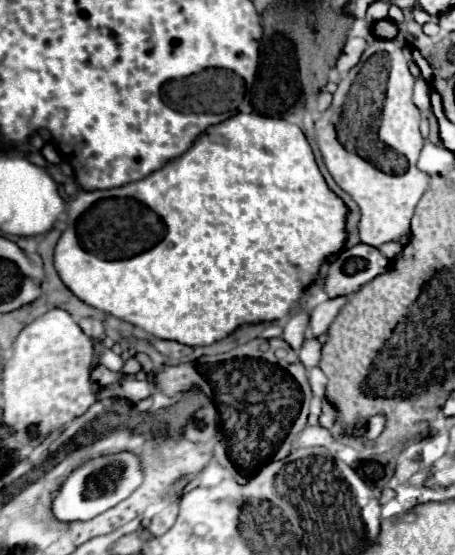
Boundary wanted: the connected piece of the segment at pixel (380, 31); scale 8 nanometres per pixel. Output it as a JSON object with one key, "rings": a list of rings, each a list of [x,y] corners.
{"rings":[[[380,20],[372,26],[372,32],[378,36],[378,38],[384,38],[384,40],[392,40],[398,36],[398,26],[392,22],[392,20]]]}

